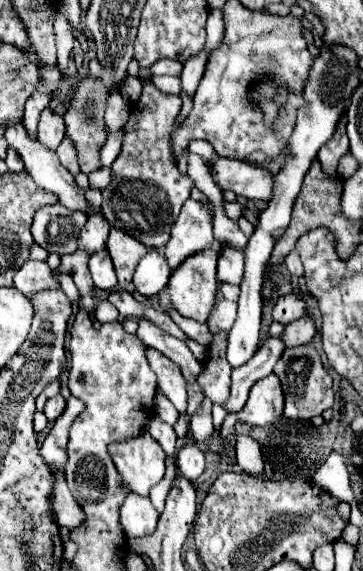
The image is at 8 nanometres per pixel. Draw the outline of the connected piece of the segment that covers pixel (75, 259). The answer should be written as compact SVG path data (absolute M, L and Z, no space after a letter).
M76 249L70 255L62 255L60 271L68 273L74 279L74 283L76 283L80 295L82 295L80 307L86 307L88 311L92 311L92 307L94 307L94 297L92 297L94 283L92 283L92 277L90 277L88 259L90 259L90 253L84 253L84 249Z

